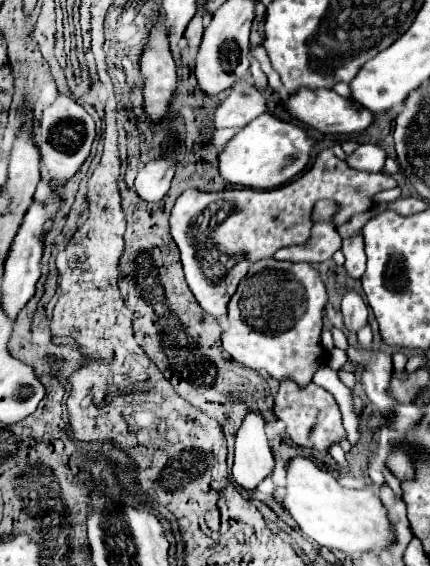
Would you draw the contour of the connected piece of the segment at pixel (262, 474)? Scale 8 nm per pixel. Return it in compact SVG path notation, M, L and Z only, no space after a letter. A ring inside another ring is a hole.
M248 414L236 434L236 454L232 466L234 482L252 492L272 474L274 458L268 448L264 420L260 414Z

